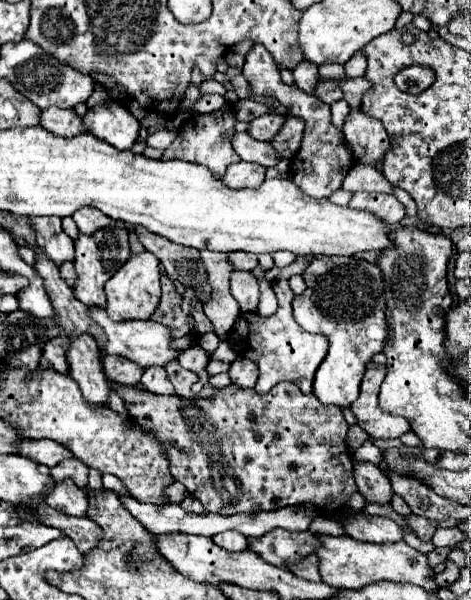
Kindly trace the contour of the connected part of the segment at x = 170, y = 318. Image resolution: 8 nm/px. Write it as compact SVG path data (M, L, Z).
M162 276L162 298L160 306L152 314L154 322L164 324L172 338L182 338L190 328L188 328L188 318L178 310L178 302L182 302L182 296L174 290L174 284L168 276Z

